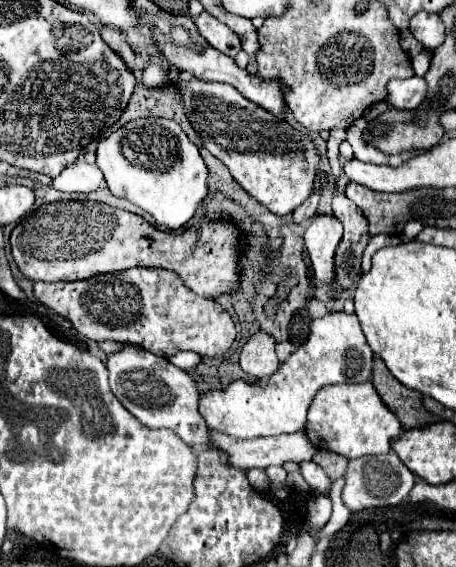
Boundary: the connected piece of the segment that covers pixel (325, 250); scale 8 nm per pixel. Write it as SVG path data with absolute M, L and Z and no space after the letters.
M317 214L305 230L305 246L313 262L315 278L331 284L333 282L333 256L343 236L343 224L333 214Z

